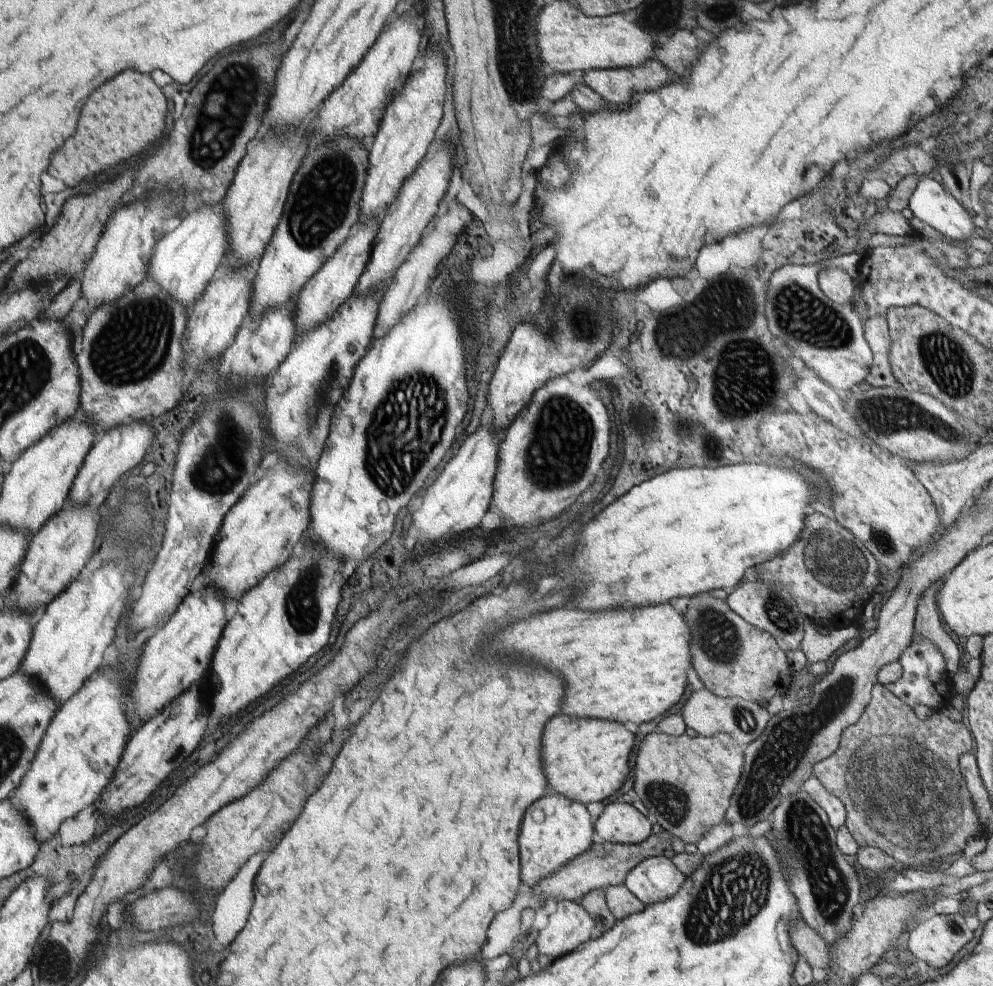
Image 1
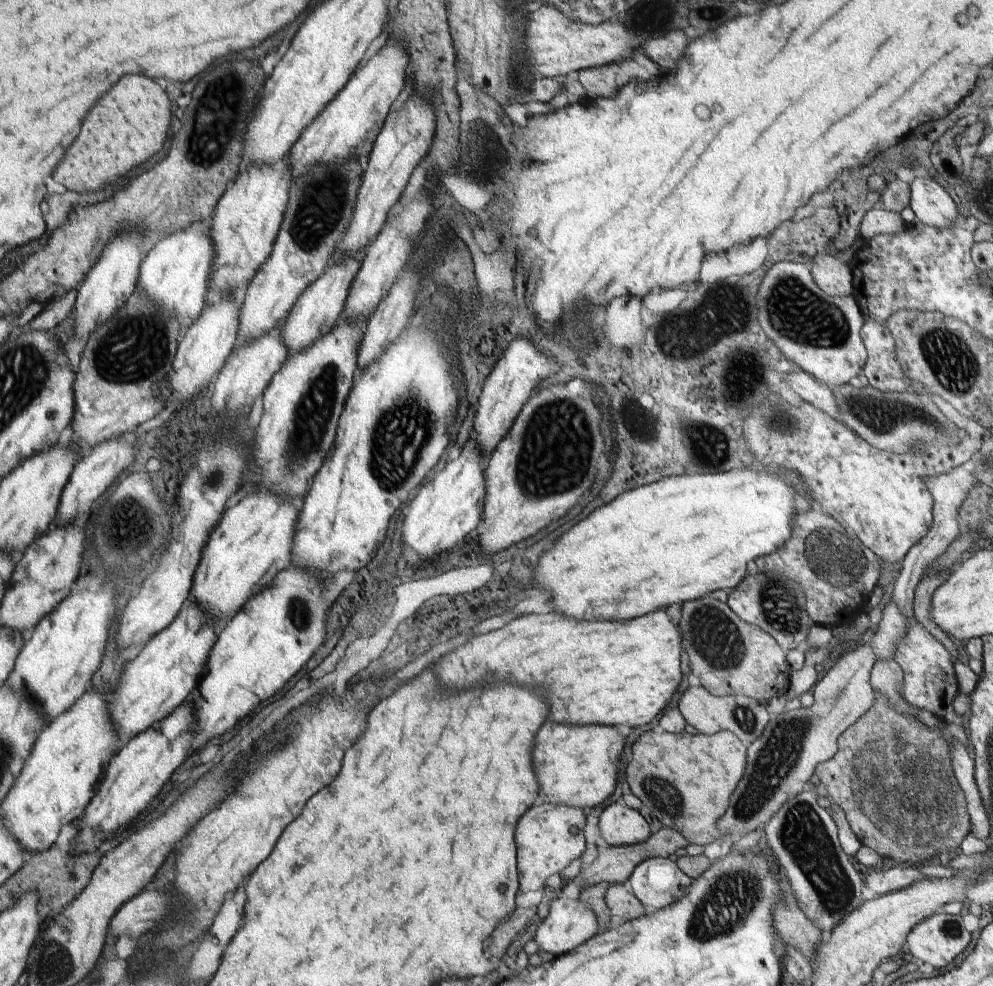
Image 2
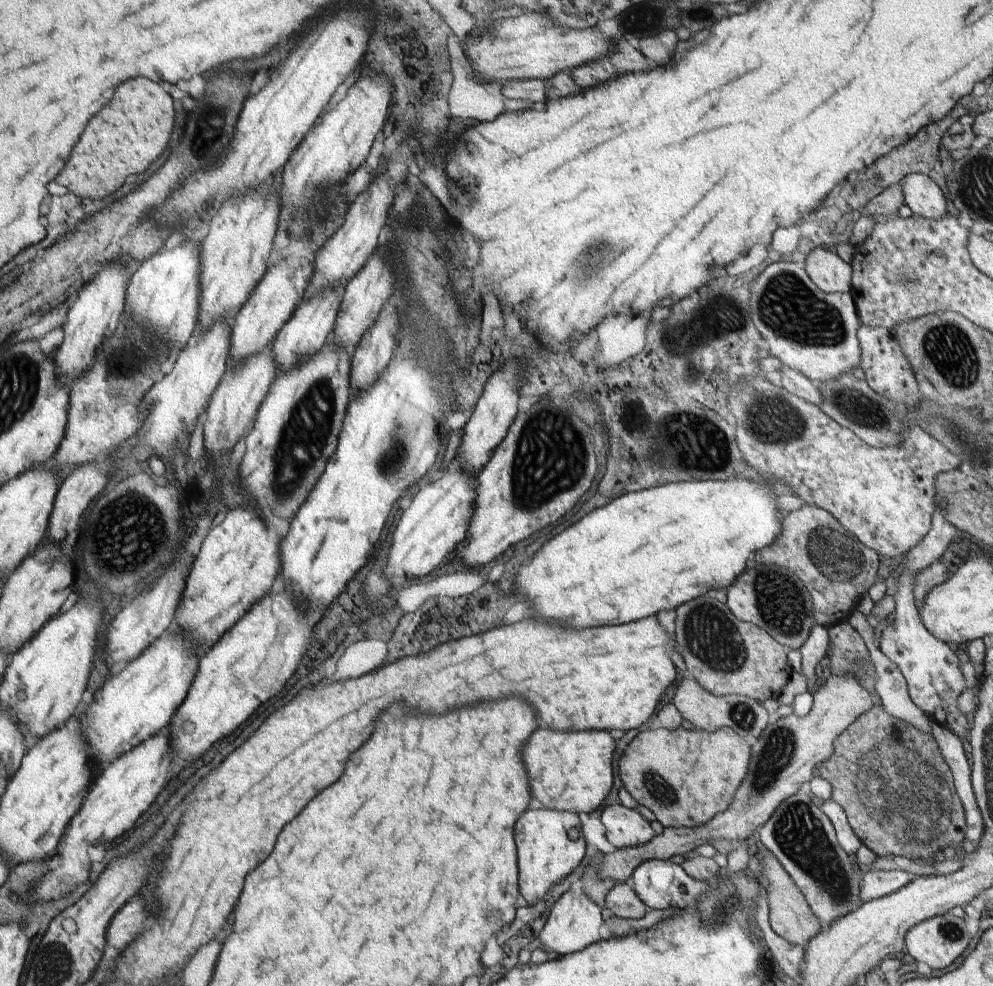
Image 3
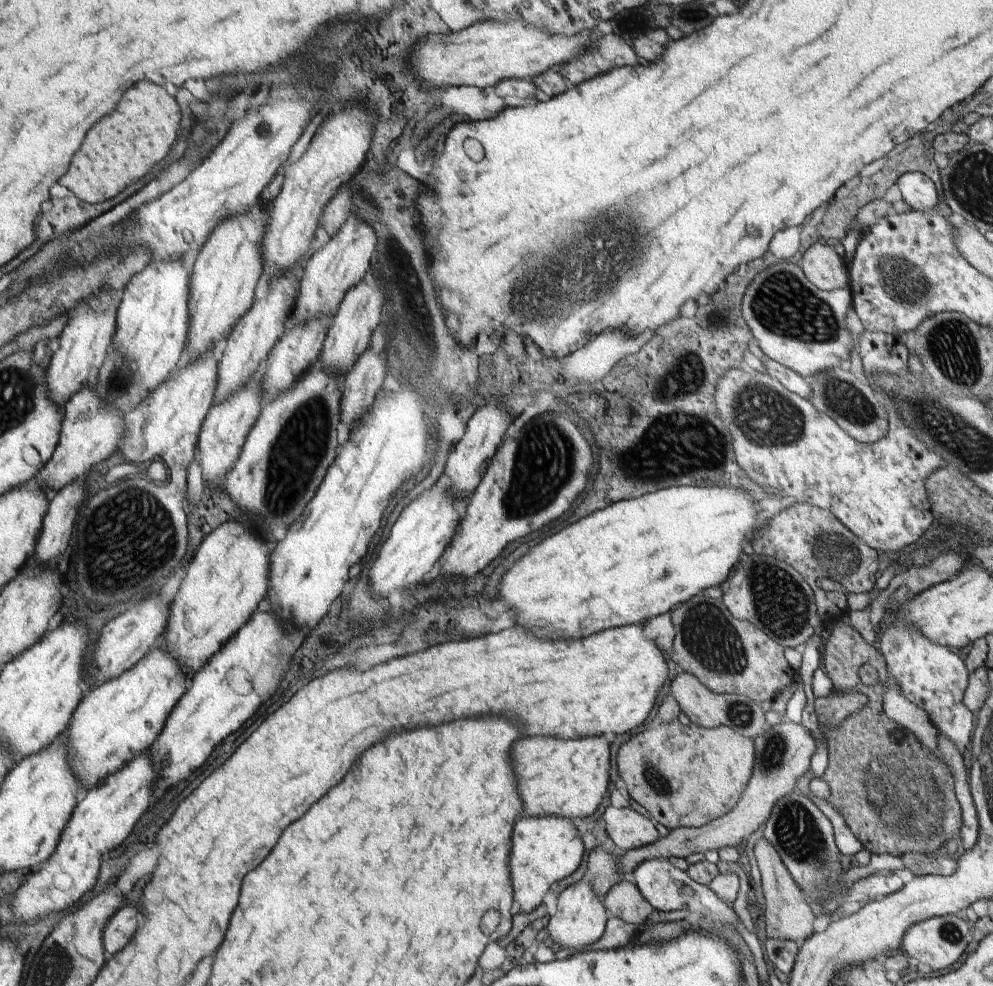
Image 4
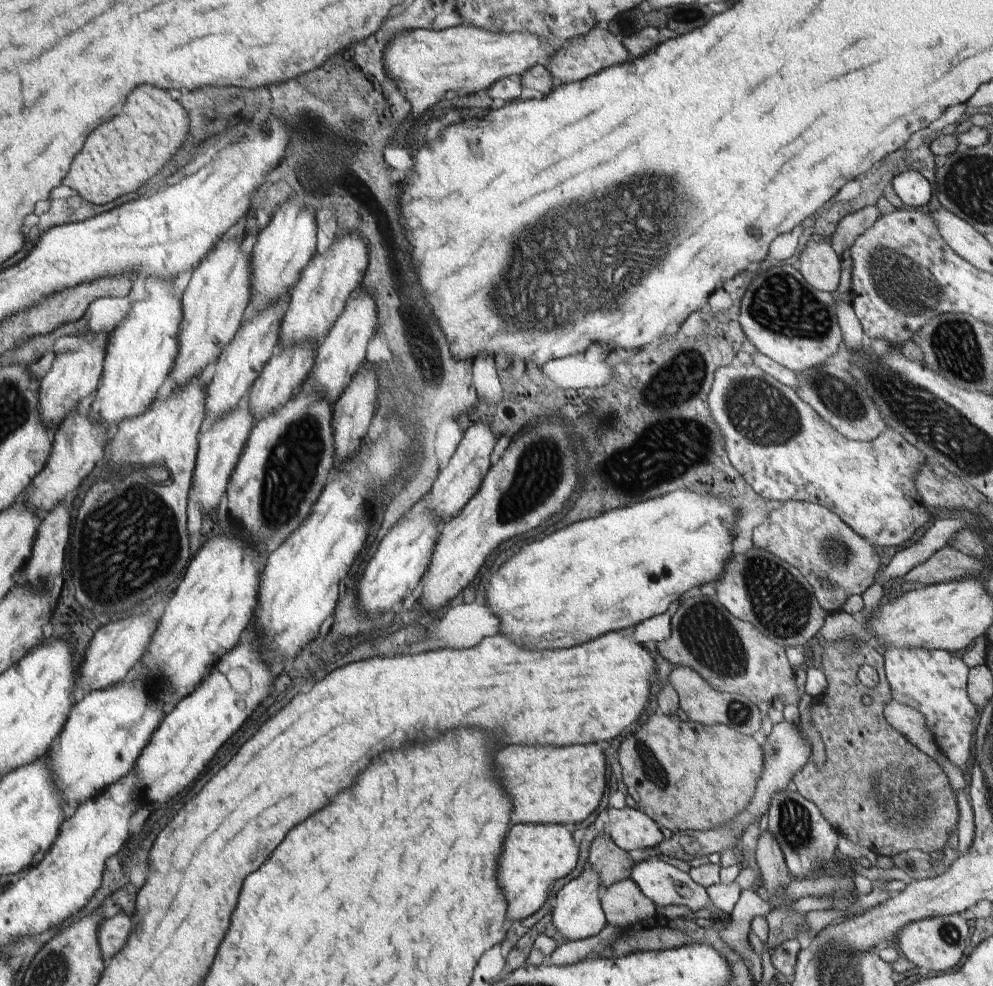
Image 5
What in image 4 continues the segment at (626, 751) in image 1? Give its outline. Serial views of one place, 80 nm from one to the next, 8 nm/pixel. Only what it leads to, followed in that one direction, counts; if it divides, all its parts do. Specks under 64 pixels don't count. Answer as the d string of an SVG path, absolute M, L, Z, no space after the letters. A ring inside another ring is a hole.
M552 737L516 740L517 791L523 802L520 817L581 819L596 812L610 784L610 743L605 737L562 740Z

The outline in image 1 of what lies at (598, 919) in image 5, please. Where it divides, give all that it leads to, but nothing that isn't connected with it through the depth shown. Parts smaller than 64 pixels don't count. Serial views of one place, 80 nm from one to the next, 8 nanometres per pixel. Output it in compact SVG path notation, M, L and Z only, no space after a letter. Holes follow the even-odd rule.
M558 900L550 912L547 925L539 930L535 944L540 954L560 958L592 939L594 919L581 905L571 900Z

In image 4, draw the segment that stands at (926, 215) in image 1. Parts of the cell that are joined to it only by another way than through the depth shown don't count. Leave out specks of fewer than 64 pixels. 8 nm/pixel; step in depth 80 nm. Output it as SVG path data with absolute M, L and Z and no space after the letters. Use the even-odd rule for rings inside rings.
M906 172L896 181L902 198L911 210L935 210L938 204L938 192L932 180L920 172Z

